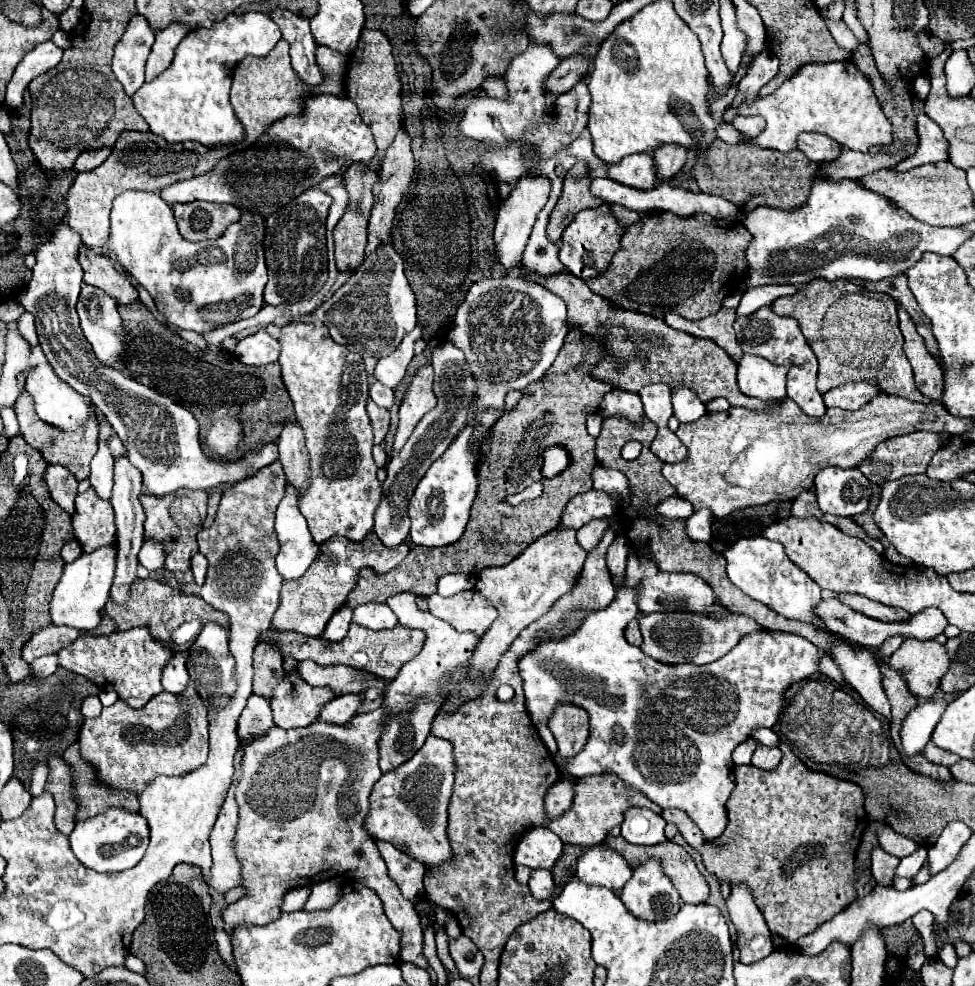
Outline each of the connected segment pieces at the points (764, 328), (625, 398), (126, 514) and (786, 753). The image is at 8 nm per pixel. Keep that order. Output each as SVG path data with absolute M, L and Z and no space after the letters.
M764 306L756 310L752 316L736 318L733 327L738 335L738 342L746 354L756 354L770 360L772 364L788 366L788 398L792 398L808 416L812 418L824 416L826 404L816 388L818 362L794 318L778 316L770 306Z
M612 388L602 398L600 416L602 418L620 416L634 426L642 426L644 424L644 406L642 406L642 400L638 394L620 390L620 388Z
M118 456L114 462L114 488L112 488L112 506L116 514L116 542L118 542L118 562L116 562L116 578L110 590L110 598L118 604L128 600L130 586L136 580L136 566L138 566L138 550L142 548L144 542L144 508L140 504L140 494L142 494L142 480L140 472L128 462L126 456Z
M780 741L778 747L783 753L782 762L774 770L760 770L756 766L734 768L736 788L726 804L730 822L724 834L714 842L706 842L700 828L680 808L664 810L662 818L666 822L674 822L684 840L700 850L706 870L710 874L726 878L730 884L748 884L754 894L756 906L770 926L770 932L794 944L798 938L812 934L828 918L834 918L840 910L856 900L856 892L852 888L854 854L868 824L868 818L864 810L864 792L858 784L844 782L822 772L812 772L792 752L790 744Z

